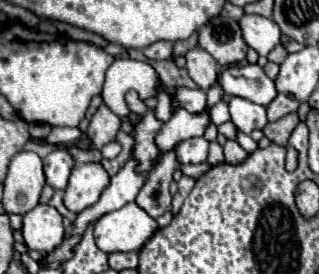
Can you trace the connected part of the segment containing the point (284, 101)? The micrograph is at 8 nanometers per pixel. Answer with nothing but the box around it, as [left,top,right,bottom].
[266,95,299,121]

